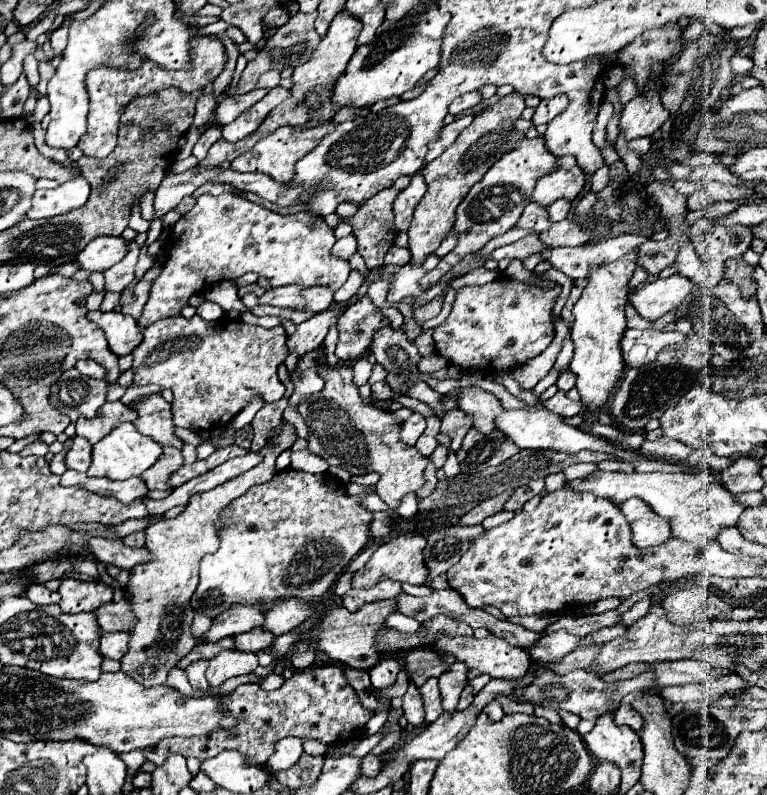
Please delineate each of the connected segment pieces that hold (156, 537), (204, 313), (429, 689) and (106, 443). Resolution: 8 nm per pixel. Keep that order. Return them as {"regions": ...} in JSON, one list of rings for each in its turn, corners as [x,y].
{"regions":[[[[285,423],[281,435],[277,435],[271,445],[263,449],[265,461],[251,471],[237,475],[235,479],[205,491],[203,495],[193,495],[185,507],[185,511],[173,519],[161,519],[145,529],[147,543],[145,547],[151,553],[151,561],[137,565],[131,571],[131,579],[125,587],[123,599],[129,603],[133,613],[133,625],[127,629],[129,633],[129,651],[121,659],[121,671],[131,675],[145,688],[166,683],[173,665],[195,647],[197,639],[191,633],[191,619],[195,611],[189,605],[189,599],[199,583],[199,561],[203,555],[219,549],[217,527],[213,521],[219,517],[221,509],[231,501],[241,497],[249,487],[267,483],[275,475],[275,459],[281,451],[289,449],[297,439],[293,425]]],[[[203,301],[199,307],[197,307],[197,315],[203,317],[205,321],[217,321],[223,317],[223,309],[217,305],[217,303],[209,303],[209,301]]],[[[429,679],[423,687],[419,687],[419,693],[423,697],[423,707],[425,707],[425,723],[433,723],[441,713],[441,695],[437,687],[437,679]]],[[[119,423],[113,427],[113,431],[107,437],[103,437],[99,443],[93,445],[91,465],[87,469],[87,475],[123,481],[141,475],[147,467],[151,467],[151,463],[155,463],[155,459],[159,459],[159,453],[161,453],[161,445],[155,443],[151,437],[141,435],[133,423]]]]}

